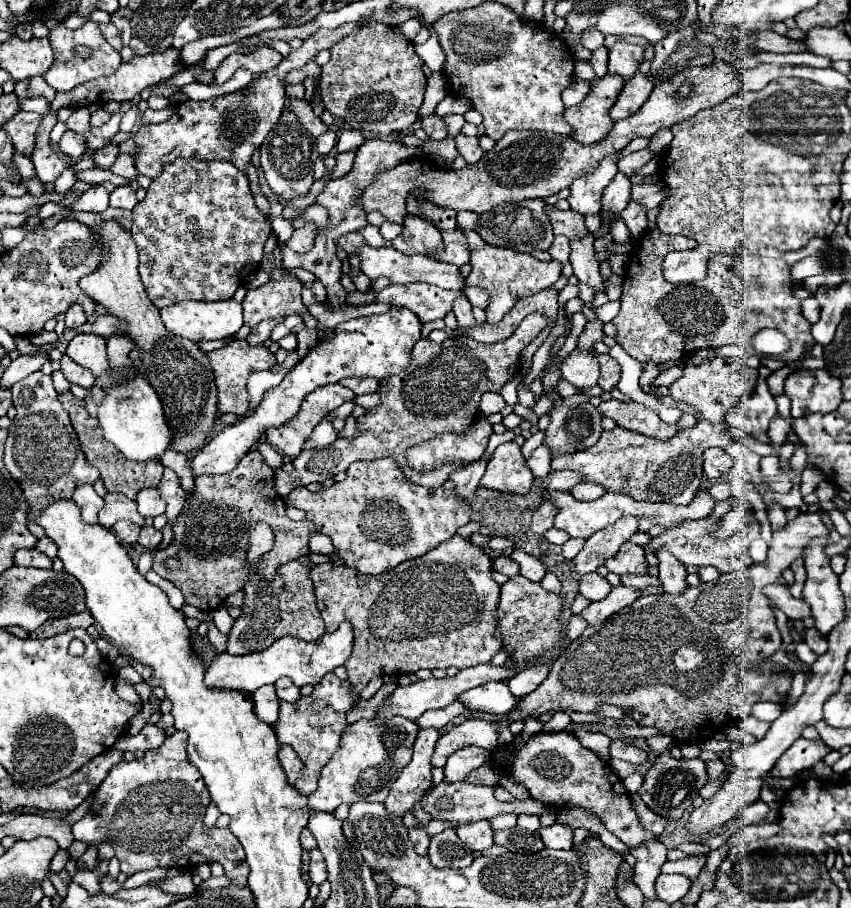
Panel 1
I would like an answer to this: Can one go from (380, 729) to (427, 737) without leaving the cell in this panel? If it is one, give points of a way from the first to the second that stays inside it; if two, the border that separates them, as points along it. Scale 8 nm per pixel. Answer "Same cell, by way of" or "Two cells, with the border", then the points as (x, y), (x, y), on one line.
Two cells, with the border (384, 803), (401, 771), (412, 760), (413, 747), (419, 729)

